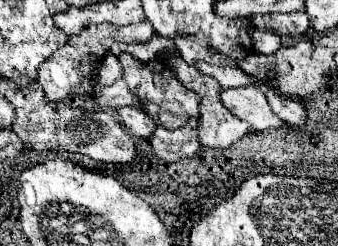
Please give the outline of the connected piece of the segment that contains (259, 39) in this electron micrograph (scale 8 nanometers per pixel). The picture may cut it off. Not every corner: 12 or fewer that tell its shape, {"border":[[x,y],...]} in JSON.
{"border":[[256,29],[254,47],[272,55],[282,47],[282,37],[272,31]]}

